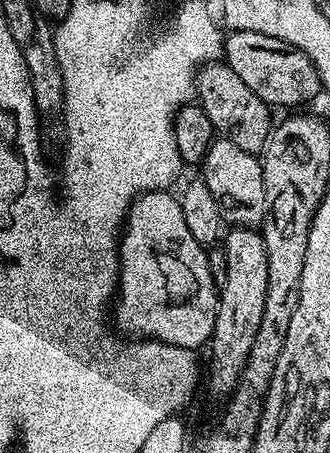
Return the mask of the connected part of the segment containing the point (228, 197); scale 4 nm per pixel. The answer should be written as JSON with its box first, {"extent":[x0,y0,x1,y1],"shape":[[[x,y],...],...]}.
{"extent":[200,138,266,228],"shape":[[[216,138],[200,165],[200,179],[207,184],[216,200],[219,214],[227,225],[235,228],[253,228],[266,219],[266,191],[262,177],[262,161],[248,150],[240,150],[236,142]]]}

